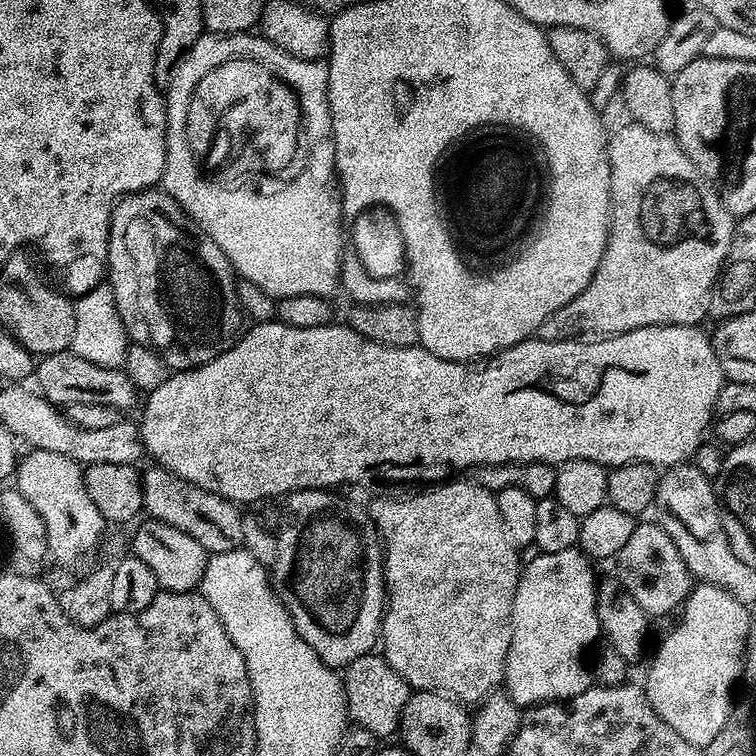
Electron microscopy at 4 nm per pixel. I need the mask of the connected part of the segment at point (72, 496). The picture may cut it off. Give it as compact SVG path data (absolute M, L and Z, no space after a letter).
M34 448L25 453L16 465L14 487L30 506L34 506L34 510L38 510L38 514L42 514L42 522L46 522L48 556L76 572L72 574L83 573L93 563L92 555L106 529L106 521L102 514L98 514L98 506L94 506L90 494L86 494L84 468L77 460L66 458L66 454L54 454L54 450Z

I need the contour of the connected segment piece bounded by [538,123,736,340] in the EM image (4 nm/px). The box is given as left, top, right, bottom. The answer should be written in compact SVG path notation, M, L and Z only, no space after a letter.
M630 124L622 130L611 133L608 138L608 161L610 162L610 206L612 207L612 217L608 223L608 241L602 262L586 290L578 294L562 310L558 310L540 328L538 333L541 340L574 340L577 338L603 338L606 336L617 336L630 330L638 330L642 326L693 326L701 323L703 316L709 315L708 303L712 288L720 277L720 269L724 266L724 260L728 256L728 251L732 245L732 235L736 229L732 213L726 210L726 206L720 200L718 193L714 191L708 179L699 172L690 162L690 158L680 148L675 135L667 132L655 132L646 130L646 126L641 124Z

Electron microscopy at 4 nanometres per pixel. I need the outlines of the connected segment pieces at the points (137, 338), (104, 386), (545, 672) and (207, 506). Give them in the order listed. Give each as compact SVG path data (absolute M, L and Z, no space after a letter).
M159 187L145 188L143 192L132 192L128 196L123 196L116 203L115 208L112 209L112 221L110 222L110 234L108 235L106 280L114 290L116 309L122 318L124 328L128 331L129 341L155 350L167 362L169 369L183 370L208 364L214 358L218 358L218 354L230 350L230 346L234 346L240 341L240 337L246 331L246 317L242 306L238 302L237 279L236 269L232 267L232 263L226 258L226 254L222 254L218 242L214 242L214 238L210 238L207 234L201 232L200 227L184 213L182 206L178 206L178 202L174 202L174 198L170 198L170 194L166 194Z
M72 351L59 352L39 357L34 373L35 387L39 395L57 406L69 404L101 404L111 408L127 410L136 404L138 390L134 382L124 373L123 368L107 368L94 366L94 362L86 362L86 358L78 358Z
M579 547L541 552L530 565L523 566L512 607L512 637L506 654L504 683L509 698L517 706L547 704L553 700L569 700L590 686L590 668L584 665L584 651L601 639L600 619L596 609L598 576L592 573L593 561Z
M159 466L145 471L142 479L143 511L151 519L166 522L166 526L175 526L177 530L182 530L182 534L190 534L190 538L194 538L194 542L198 542L209 554L241 547L245 513L232 501L210 494L210 490L202 490L202 486L194 486L178 478L178 474Z

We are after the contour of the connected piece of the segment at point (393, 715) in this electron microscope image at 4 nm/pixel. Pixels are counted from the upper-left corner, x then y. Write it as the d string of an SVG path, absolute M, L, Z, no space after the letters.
M369 654L362 658L354 658L348 667L343 669L342 679L344 681L344 700L348 704L348 719L353 725L362 730L370 730L370 734L377 738L383 736L397 735L402 718L402 710L406 706L410 689L408 683L404 681L397 672L391 668L388 661L380 654Z

